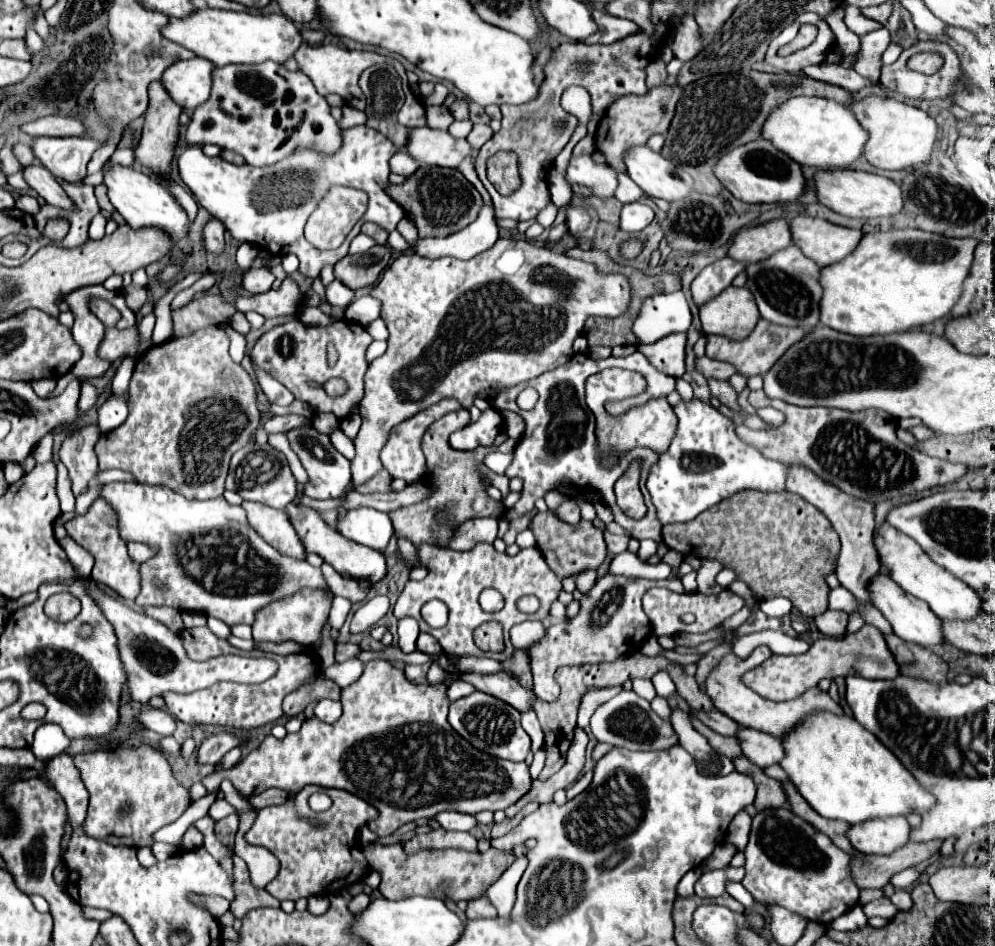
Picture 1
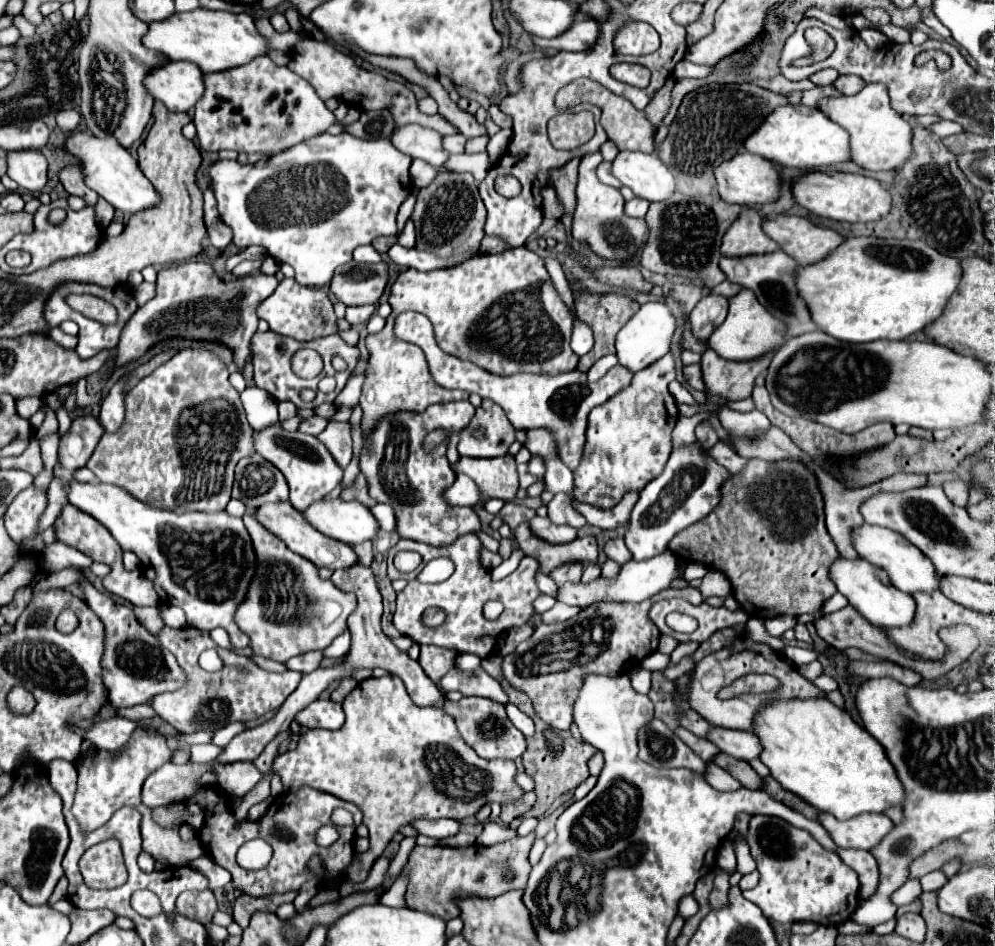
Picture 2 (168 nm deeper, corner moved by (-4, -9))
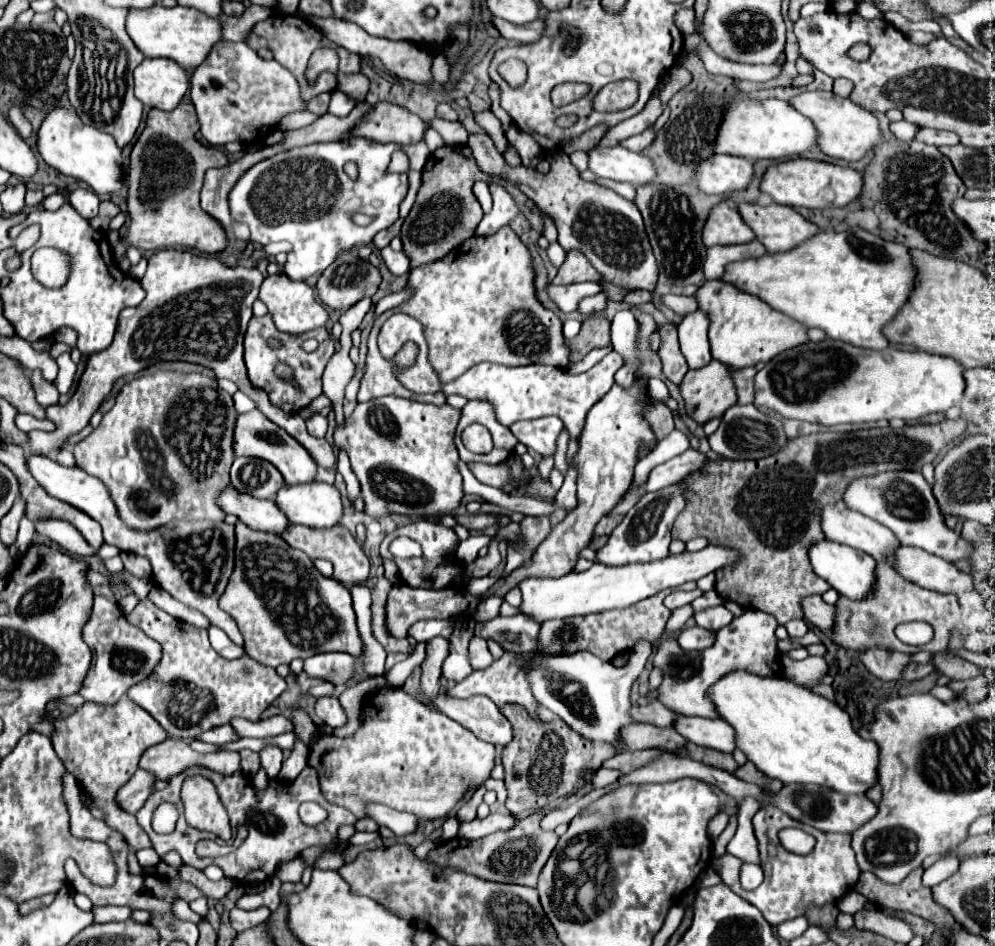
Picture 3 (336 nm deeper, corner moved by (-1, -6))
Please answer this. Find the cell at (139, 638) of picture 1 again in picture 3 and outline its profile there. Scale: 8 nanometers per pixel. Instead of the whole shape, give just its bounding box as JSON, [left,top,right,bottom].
[79,596,161,704]

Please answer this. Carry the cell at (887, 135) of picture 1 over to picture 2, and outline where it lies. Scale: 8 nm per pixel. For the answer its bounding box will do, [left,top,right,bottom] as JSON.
[820,83,914,171]

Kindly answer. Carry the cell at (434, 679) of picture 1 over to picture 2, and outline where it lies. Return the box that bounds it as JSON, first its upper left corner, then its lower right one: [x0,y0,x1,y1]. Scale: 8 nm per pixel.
[440,667,508,705]

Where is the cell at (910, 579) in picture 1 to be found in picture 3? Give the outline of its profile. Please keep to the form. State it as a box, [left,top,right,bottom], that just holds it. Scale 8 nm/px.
[819,500,899,566]

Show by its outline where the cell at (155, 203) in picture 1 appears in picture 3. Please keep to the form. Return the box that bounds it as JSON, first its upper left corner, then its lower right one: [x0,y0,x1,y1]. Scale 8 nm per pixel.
[37,108,123,194]

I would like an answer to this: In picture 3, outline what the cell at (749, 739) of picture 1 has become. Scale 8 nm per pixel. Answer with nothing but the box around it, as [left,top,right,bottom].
[673,716,733,752]

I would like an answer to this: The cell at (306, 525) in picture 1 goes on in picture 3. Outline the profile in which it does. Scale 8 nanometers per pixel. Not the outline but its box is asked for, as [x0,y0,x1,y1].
[217,486,289,534]

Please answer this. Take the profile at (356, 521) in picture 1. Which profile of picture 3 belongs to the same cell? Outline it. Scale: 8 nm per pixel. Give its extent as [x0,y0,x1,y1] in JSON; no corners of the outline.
[275,482,343,528]

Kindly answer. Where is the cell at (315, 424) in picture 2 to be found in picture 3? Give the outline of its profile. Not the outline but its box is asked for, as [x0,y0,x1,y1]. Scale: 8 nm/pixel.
[307,414,327,438]

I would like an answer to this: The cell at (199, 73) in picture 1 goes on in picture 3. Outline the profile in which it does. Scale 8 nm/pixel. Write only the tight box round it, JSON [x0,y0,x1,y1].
[135,58,189,110]

